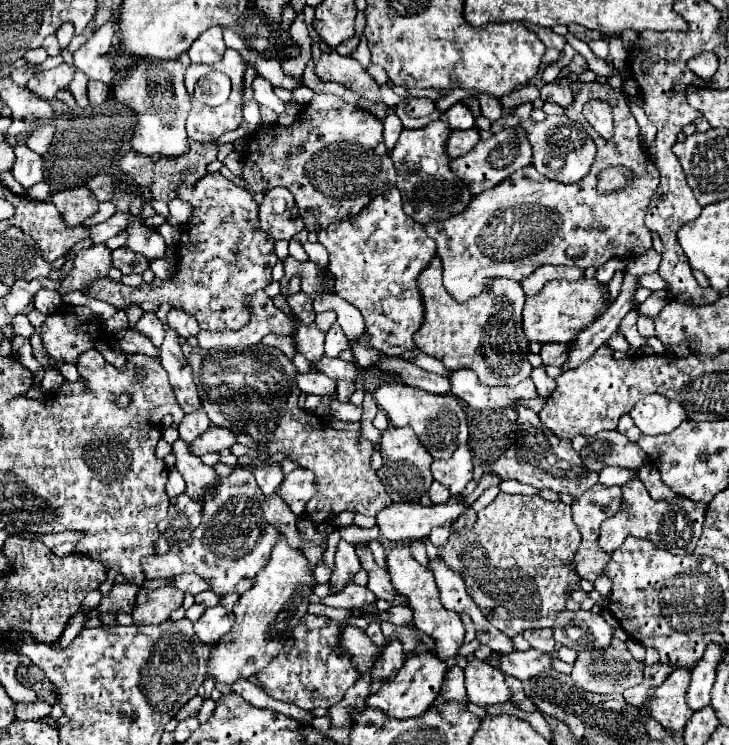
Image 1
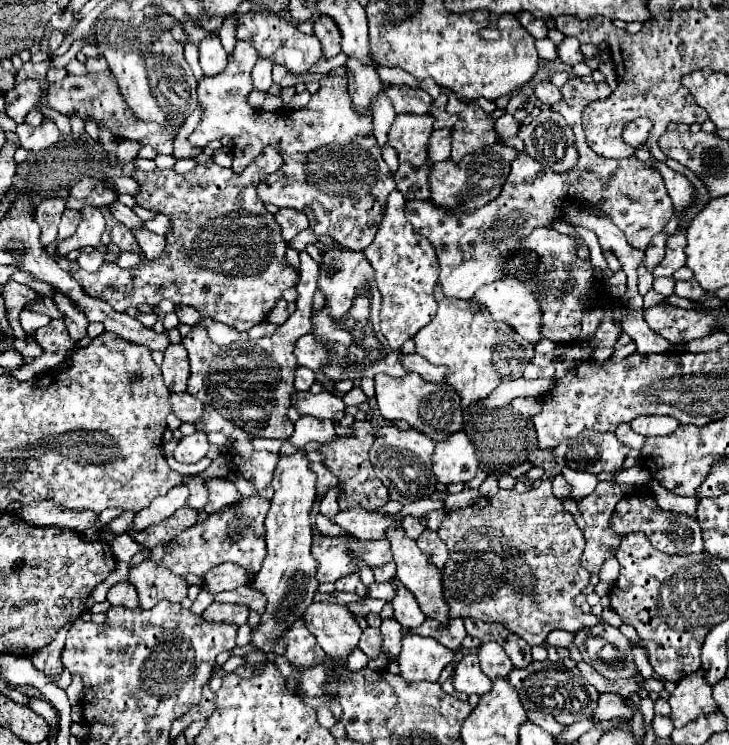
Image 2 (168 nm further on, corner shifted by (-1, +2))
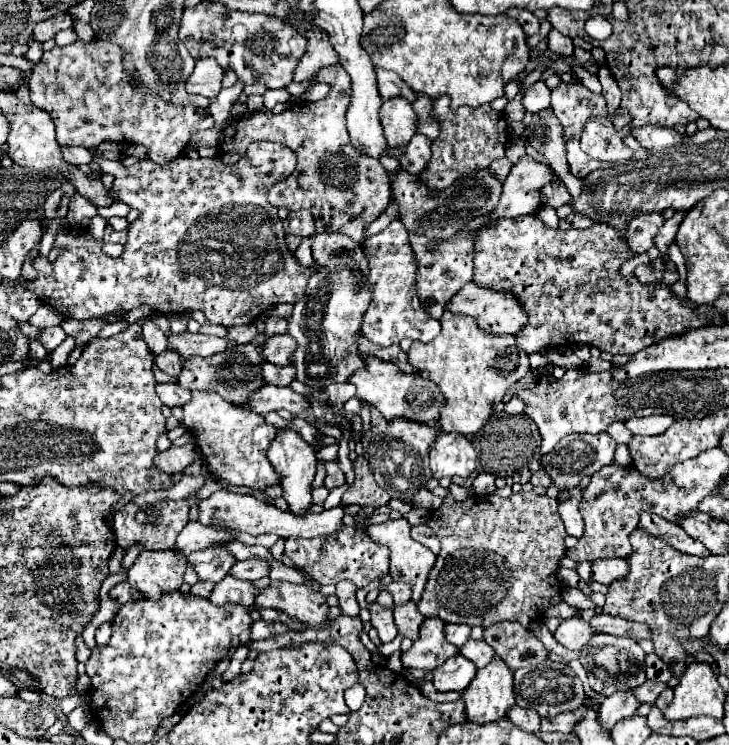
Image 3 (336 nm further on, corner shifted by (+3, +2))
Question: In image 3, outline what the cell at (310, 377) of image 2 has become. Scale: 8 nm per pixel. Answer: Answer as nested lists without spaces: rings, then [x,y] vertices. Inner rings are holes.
[[[261,363],[263,369],[263,379],[271,385],[281,385],[281,387],[289,387],[295,381],[295,371],[293,365],[287,367],[277,367],[271,363]]]

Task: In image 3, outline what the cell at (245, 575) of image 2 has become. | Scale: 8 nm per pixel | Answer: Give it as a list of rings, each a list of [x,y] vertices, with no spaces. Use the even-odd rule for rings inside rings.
[[[247,559],[247,561],[237,561],[229,575],[237,575],[237,579],[245,579],[245,581],[257,581],[261,577],[269,575],[269,565],[263,559]]]

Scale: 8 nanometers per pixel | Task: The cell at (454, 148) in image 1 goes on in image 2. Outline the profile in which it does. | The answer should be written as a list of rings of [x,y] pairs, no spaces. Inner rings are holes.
[[[437,129],[431,133],[427,143],[427,153],[433,163],[449,159],[449,143],[451,143],[449,135],[451,135],[451,129]]]

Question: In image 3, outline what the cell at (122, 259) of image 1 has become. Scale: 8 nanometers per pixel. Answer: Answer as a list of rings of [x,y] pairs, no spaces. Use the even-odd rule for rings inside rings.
[[[107,225],[103,241],[109,241],[109,243],[127,243],[127,231],[115,231],[111,225]]]

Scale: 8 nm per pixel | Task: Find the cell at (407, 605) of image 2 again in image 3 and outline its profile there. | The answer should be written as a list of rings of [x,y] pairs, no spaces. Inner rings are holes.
[[[409,601],[409,603],[405,603],[405,605],[393,607],[393,613],[395,613],[395,625],[397,625],[399,635],[409,637],[411,641],[415,641],[417,635],[419,635],[419,625],[421,625],[423,619],[425,619],[425,617],[419,613],[419,609],[415,607],[415,603]]]

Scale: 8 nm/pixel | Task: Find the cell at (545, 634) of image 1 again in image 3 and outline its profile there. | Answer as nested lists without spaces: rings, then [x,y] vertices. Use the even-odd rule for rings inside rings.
[[[567,619],[559,625],[559,629],[553,633],[553,637],[563,647],[579,651],[593,637],[593,631],[591,631],[589,623],[583,619]]]

